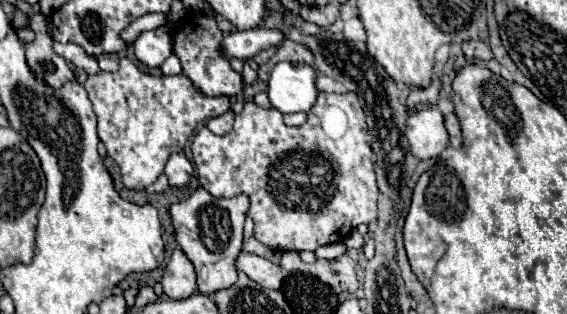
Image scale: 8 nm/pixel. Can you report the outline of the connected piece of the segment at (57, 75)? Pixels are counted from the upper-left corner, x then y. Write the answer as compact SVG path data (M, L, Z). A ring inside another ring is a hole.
M51 38L27 44L23 48L25 48L27 64L31 66L31 70L53 88L61 88L63 82L73 78L73 70L69 68L69 64L59 54L53 52Z

